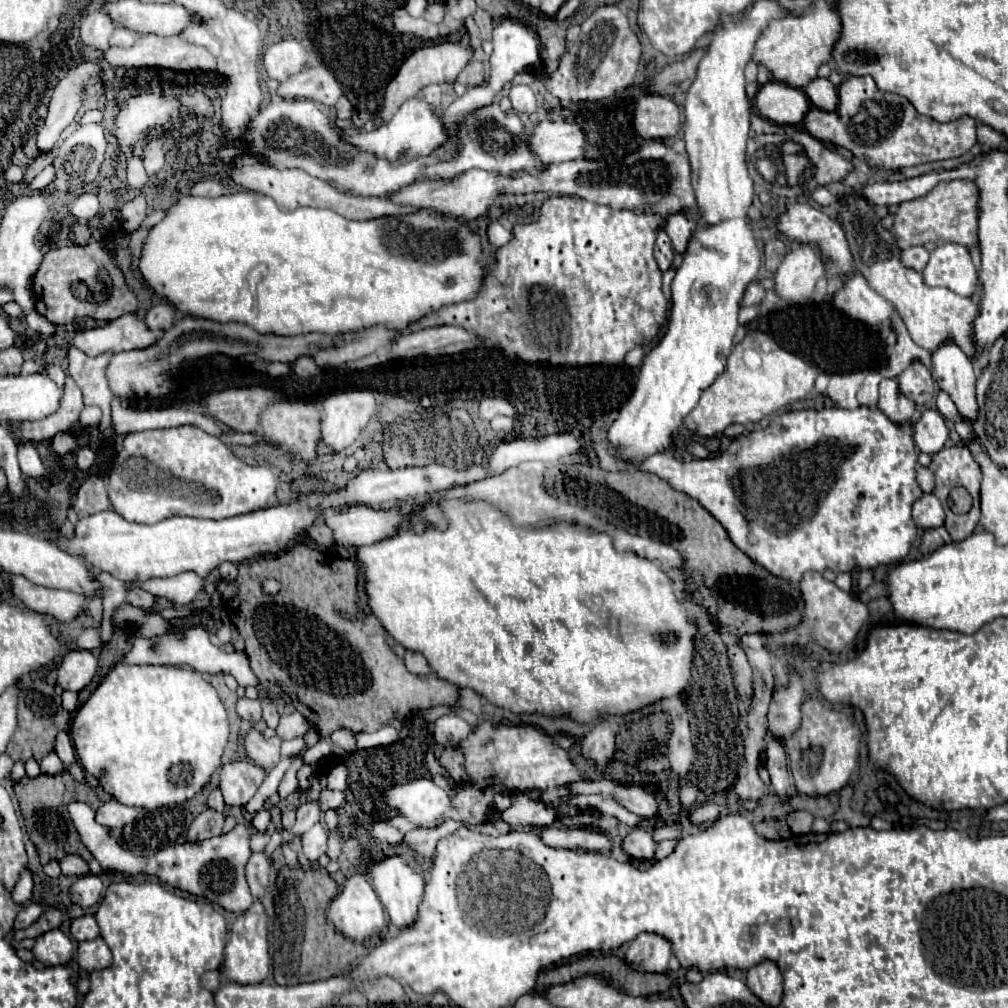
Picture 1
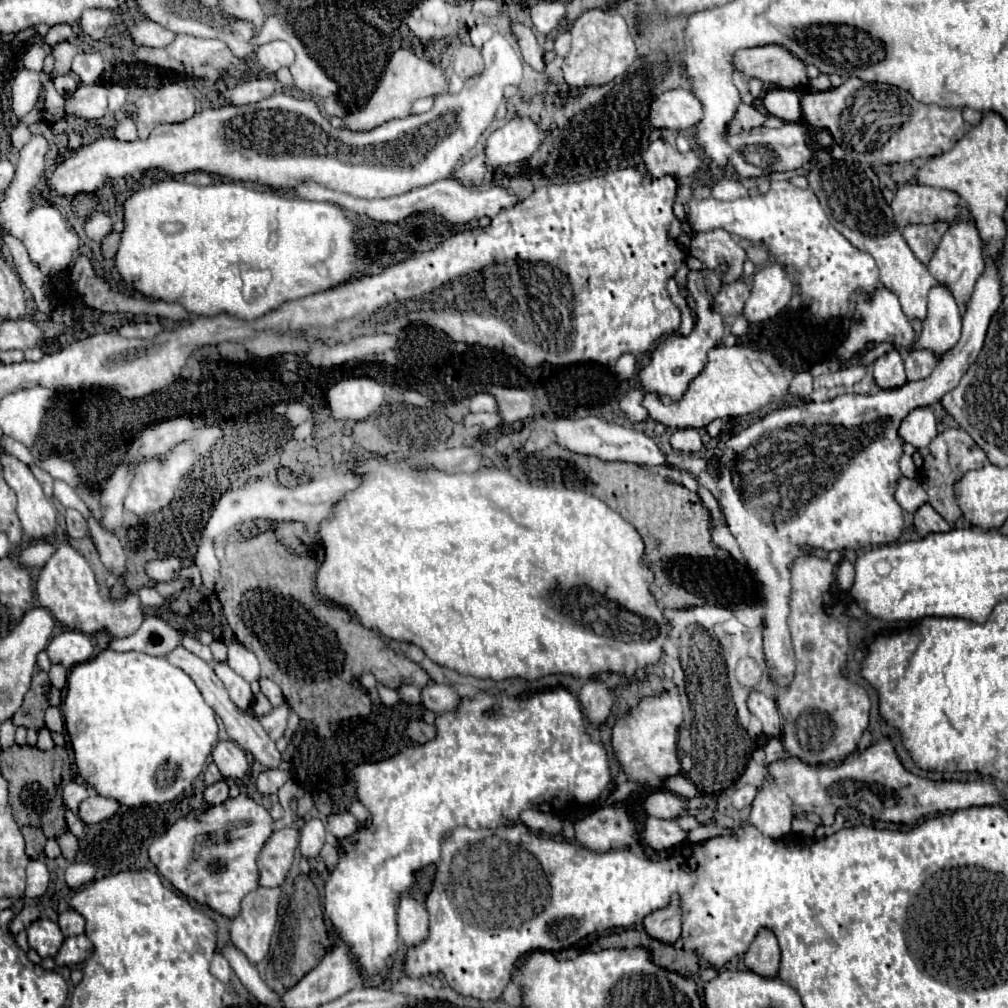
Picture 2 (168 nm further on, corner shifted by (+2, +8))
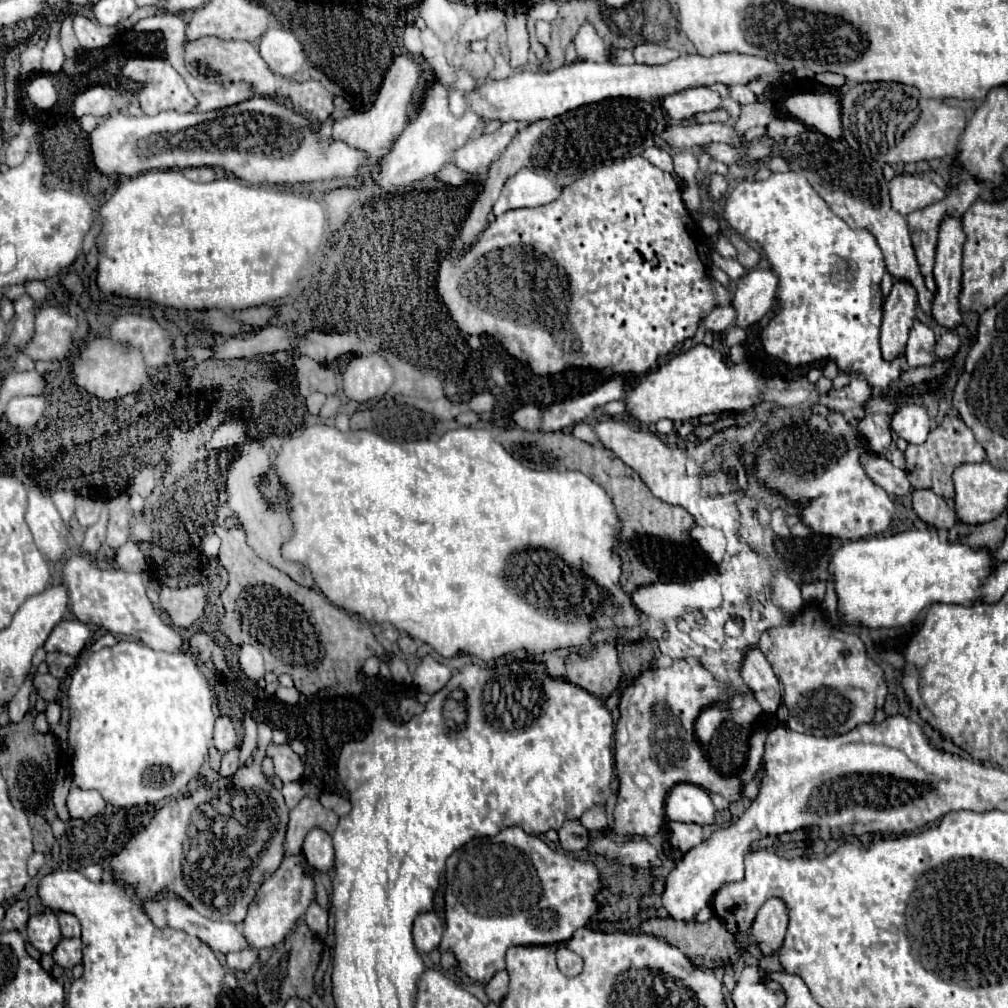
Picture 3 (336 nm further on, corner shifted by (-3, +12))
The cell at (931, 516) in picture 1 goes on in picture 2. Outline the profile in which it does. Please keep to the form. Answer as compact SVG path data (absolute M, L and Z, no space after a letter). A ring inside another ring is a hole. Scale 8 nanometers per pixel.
M902 476L898 480L896 490L894 490L894 498L906 512L916 512L922 504L928 502L924 488L914 478L906 478L906 476Z

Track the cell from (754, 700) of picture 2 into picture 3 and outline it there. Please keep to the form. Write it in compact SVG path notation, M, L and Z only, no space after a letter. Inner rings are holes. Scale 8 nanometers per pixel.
M751 650L743 662L741 678L765 714L775 714L781 706L781 684L759 650Z

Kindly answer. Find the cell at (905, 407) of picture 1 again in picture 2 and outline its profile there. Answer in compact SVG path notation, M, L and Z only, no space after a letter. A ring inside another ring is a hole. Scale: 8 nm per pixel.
M890 350L874 362L874 380L880 388L898 388L906 382L904 362L898 350Z

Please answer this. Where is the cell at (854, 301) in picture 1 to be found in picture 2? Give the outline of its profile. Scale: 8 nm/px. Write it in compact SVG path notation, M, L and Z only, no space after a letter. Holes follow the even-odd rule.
M876 288L876 292L870 296L870 302L868 302L868 294L864 294L864 292L856 292L854 294L854 302L856 302L856 314L858 314L860 322L852 322L848 340L834 354L836 360L850 358L850 354L854 354L856 350L860 350L866 342L876 342L876 344L892 342L892 344L904 346L908 350L914 348L916 334L914 334L914 328L910 324L910 318L900 308L900 302L898 302L896 294L892 294L888 288Z

